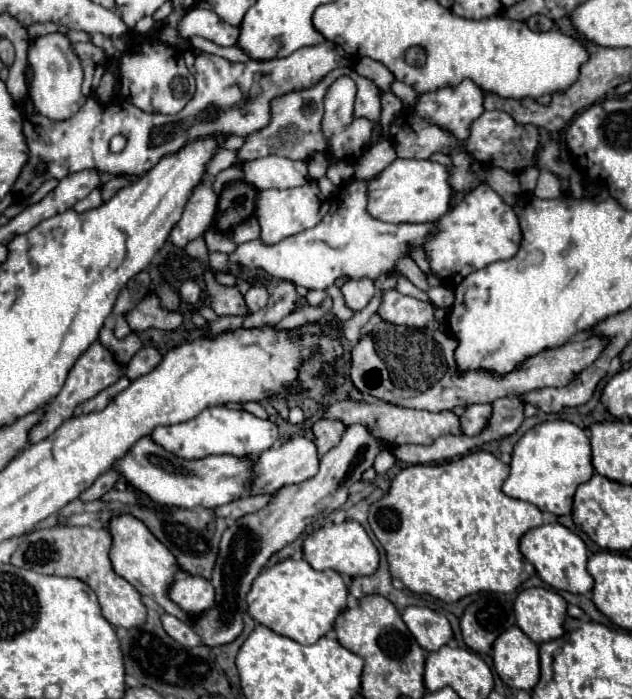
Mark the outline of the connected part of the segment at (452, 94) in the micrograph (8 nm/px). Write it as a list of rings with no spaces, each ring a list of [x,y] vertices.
[[[464,80],[456,88],[422,94],[414,112],[464,142],[470,136],[472,122],[484,112],[482,98],[484,92],[472,80]]]

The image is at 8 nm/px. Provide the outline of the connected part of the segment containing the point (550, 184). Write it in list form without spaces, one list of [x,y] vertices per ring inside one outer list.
[[[540,172],[538,178],[538,186],[534,190],[536,198],[544,198],[544,200],[552,200],[552,198],[560,198],[562,196],[562,184],[560,178],[550,174],[550,172]]]

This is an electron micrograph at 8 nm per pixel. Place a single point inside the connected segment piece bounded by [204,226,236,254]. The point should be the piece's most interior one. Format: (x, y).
(216, 241)

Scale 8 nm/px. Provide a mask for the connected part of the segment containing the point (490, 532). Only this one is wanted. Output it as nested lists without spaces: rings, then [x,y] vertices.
[[[472,452],[472,454],[466,454],[466,456],[458,458],[458,460],[450,460],[446,464],[426,464],[426,466],[418,464],[418,466],[408,466],[408,468],[400,470],[398,476],[392,480],[392,486],[390,486],[388,494],[380,502],[372,504],[370,518],[368,518],[374,536],[380,540],[380,544],[386,550],[392,578],[402,580],[402,584],[406,588],[410,588],[412,592],[416,592],[416,594],[428,594],[428,596],[440,598],[444,602],[458,602],[460,598],[464,598],[468,594],[476,594],[476,592],[502,592],[502,594],[508,594],[508,592],[518,590],[518,586],[536,572],[532,564],[526,564],[526,560],[524,560],[524,556],[520,552],[520,538],[530,528],[540,526],[544,520],[542,520],[542,512],[534,504],[514,500],[514,498],[510,498],[510,496],[506,496],[502,492],[502,484],[506,482],[508,474],[510,474],[510,466],[504,464],[502,460],[498,460],[494,454],[488,454],[488,452]]]

